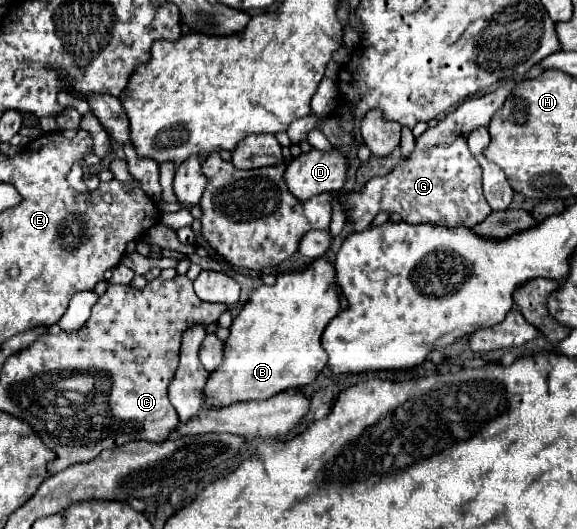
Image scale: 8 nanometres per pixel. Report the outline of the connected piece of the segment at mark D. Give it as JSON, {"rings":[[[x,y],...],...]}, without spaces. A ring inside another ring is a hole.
{"rings":[[[312,149],[286,165],[284,181],[288,185],[288,191],[298,201],[308,201],[310,197],[320,193],[340,191],[346,181],[346,169],[348,159],[340,153],[340,149]]]}

